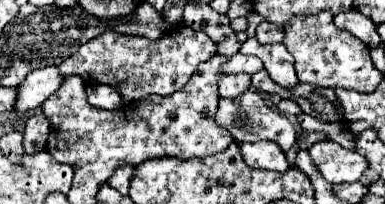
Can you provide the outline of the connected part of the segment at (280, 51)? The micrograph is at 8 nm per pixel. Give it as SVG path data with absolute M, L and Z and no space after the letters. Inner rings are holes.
M248 38L242 44L240 52L242 54L254 54L254 56L258 56L264 62L266 72L270 74L270 78L276 84L280 84L284 88L298 84L298 78L296 78L296 72L294 72L294 58L292 58L292 54L288 52L288 48L282 42L260 46L258 40Z

